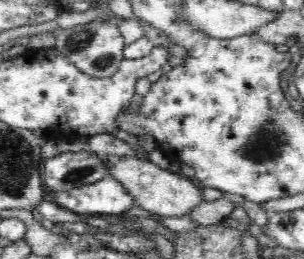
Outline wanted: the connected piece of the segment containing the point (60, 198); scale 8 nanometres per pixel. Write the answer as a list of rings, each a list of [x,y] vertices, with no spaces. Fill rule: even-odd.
[[[106,176],[94,184],[84,185],[72,190],[55,192],[56,204],[69,211],[80,214],[106,214],[111,216],[124,216],[126,210],[137,206],[127,190],[114,177]]]

